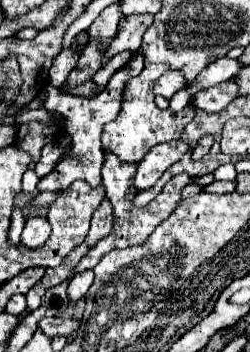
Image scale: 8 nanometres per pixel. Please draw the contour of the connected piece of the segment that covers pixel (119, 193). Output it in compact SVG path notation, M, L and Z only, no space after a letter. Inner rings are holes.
M104 151L102 183L106 185L106 197L110 199L112 209L114 209L114 213L112 213L112 215L114 215L114 227L112 227L112 231L110 231L108 237L100 239L100 241L82 257L82 261L80 261L80 263L76 265L76 269L72 271L70 279L72 279L74 275L78 275L78 273L84 273L86 269L94 269L94 267L98 265L98 261L100 261L110 249L126 249L126 247L134 247L134 245L144 243L146 237L152 233L152 229L156 229L162 219L166 219L166 217L170 217L170 215L174 213L174 209L176 209L178 203L182 201L182 197L180 197L182 189L194 181L194 177L190 177L190 175L186 173L178 174L166 183L152 203L148 203L146 207L140 207L140 209L138 209L138 207L132 203L132 199L134 199L136 193L138 193L136 187L134 187L134 183L132 183L134 175L136 175L136 163L124 163L124 161L120 161L114 153Z

